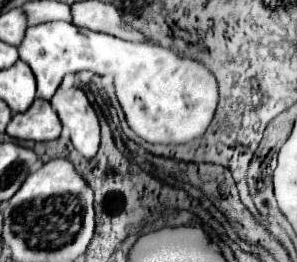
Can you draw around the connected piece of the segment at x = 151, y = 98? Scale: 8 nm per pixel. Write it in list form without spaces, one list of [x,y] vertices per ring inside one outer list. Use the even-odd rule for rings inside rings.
[[[49,22],[43,26],[31,26],[19,44],[19,58],[27,62],[37,78],[37,98],[49,100],[65,74],[77,70],[89,70],[95,74],[113,74],[115,96],[123,108],[129,128],[143,140],[151,144],[187,144],[195,138],[201,138],[211,124],[215,110],[219,106],[219,86],[213,72],[199,60],[185,58],[169,48],[149,42],[127,42],[103,32],[79,30],[71,22]]]

